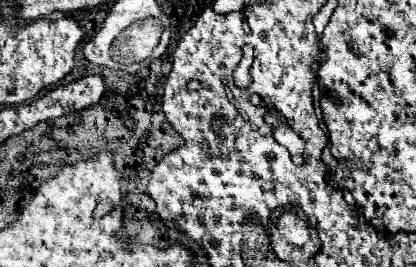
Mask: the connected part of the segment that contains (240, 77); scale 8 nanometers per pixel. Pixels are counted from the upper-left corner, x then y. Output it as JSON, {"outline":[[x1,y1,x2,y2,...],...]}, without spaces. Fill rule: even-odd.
{"outline":[[249,44,242,48,242,58,234,70,232,77,239,88,246,88,251,84,250,68,254,59,254,49]]}

